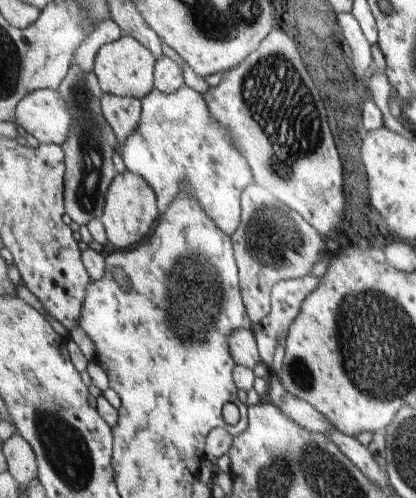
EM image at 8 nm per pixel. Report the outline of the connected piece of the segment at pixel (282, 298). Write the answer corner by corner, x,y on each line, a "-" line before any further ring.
305,276
277,281
271,288
271,311
259,325
253,326
262,362
270,367
283,333
289,333
291,324
301,311
307,296
317,289
319,277

